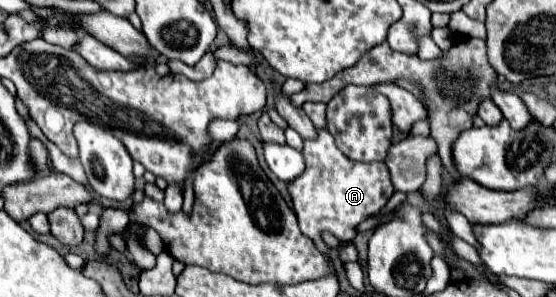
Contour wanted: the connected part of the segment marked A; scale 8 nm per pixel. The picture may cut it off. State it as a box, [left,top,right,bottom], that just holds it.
[288,129,394,259]

